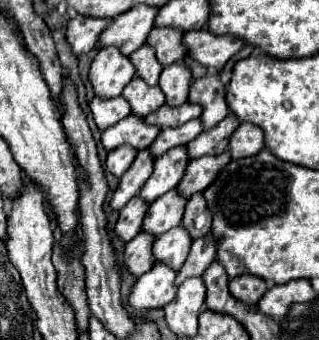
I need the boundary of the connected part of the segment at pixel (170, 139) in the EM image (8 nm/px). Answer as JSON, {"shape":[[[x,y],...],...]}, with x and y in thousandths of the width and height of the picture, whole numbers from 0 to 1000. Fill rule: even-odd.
{"shape":[[[599,350],[561,374],[524,374],[517,385],[498,391],[498,403],[480,415],[480,426],[467,432],[480,444],[486,462],[505,462],[511,450],[524,450],[536,432],[555,426],[586,426],[599,409],[611,409],[624,391],[636,385],[636,362],[630,350]]]}

